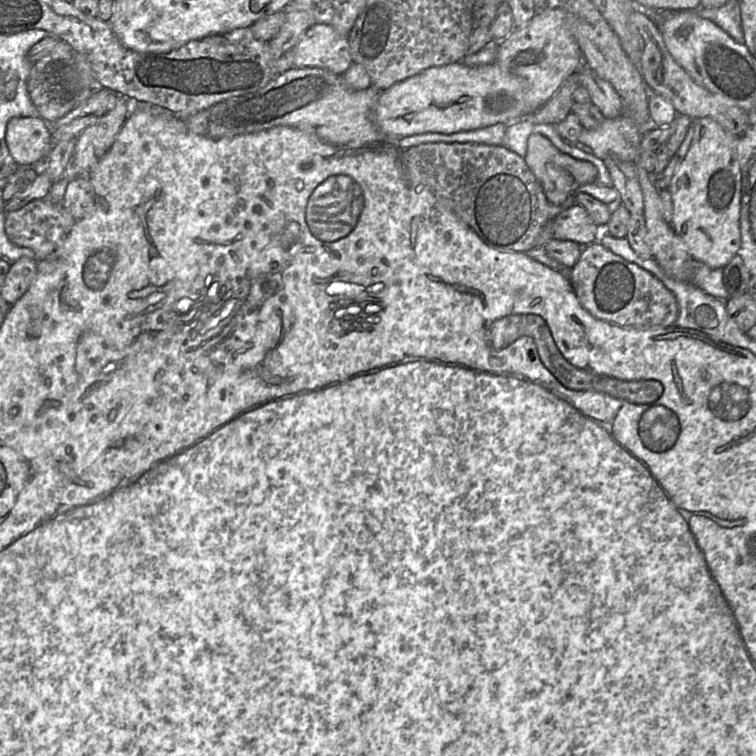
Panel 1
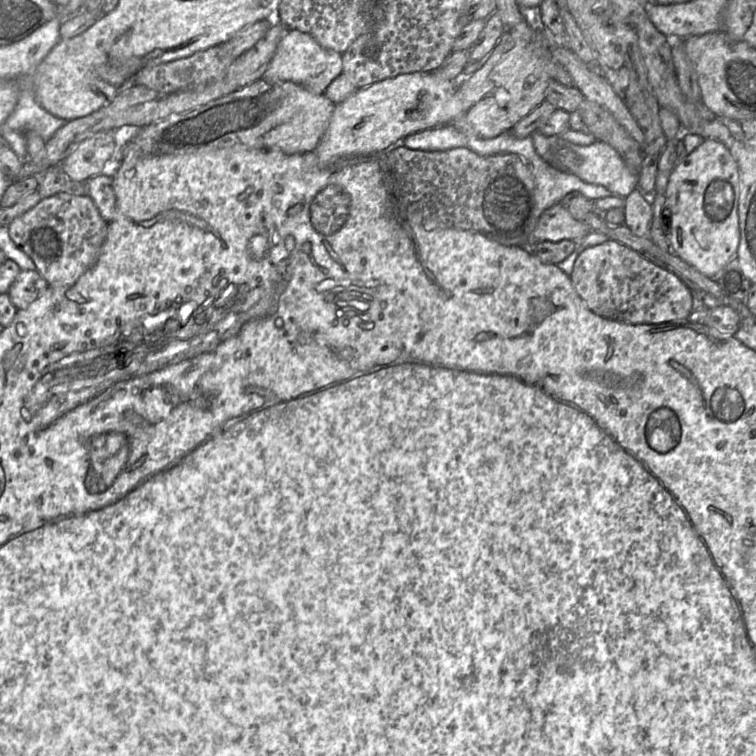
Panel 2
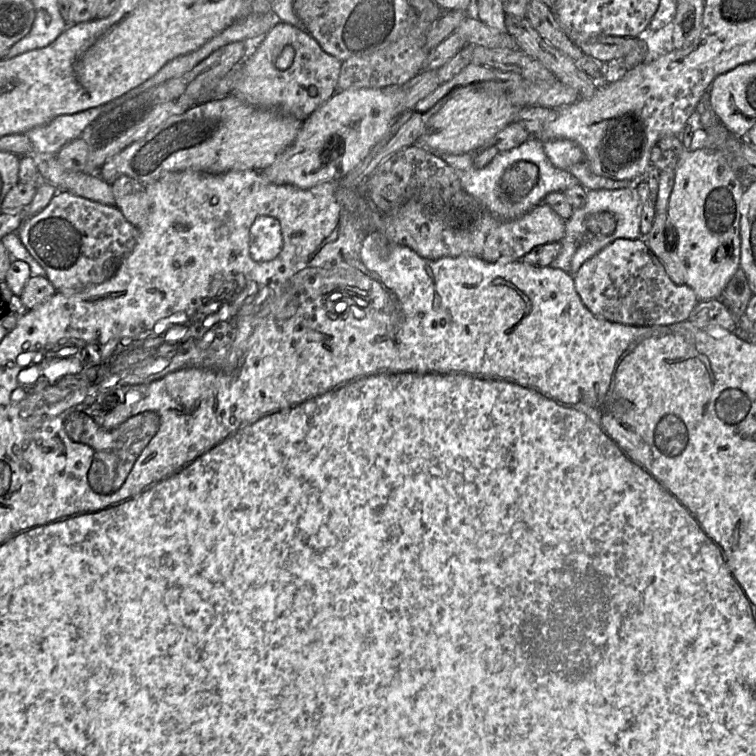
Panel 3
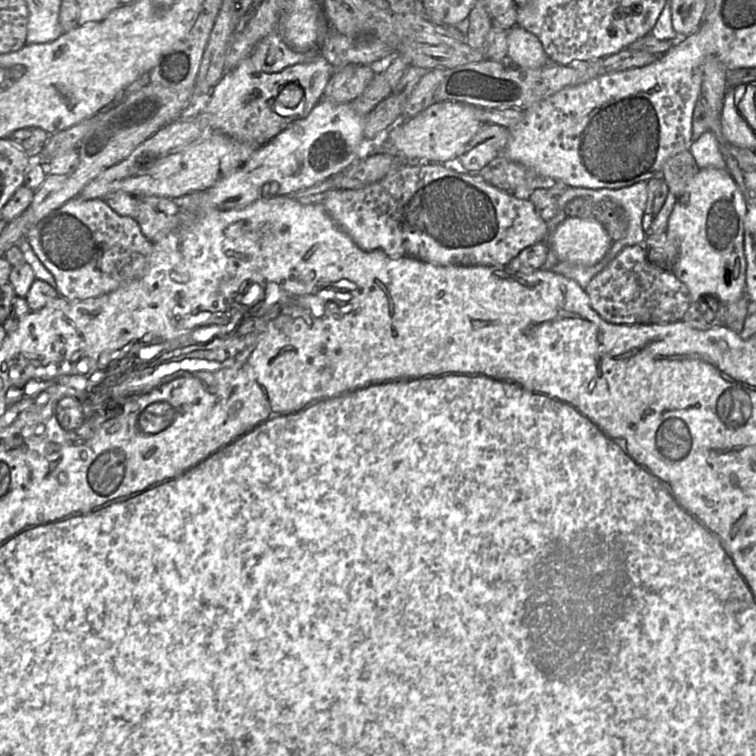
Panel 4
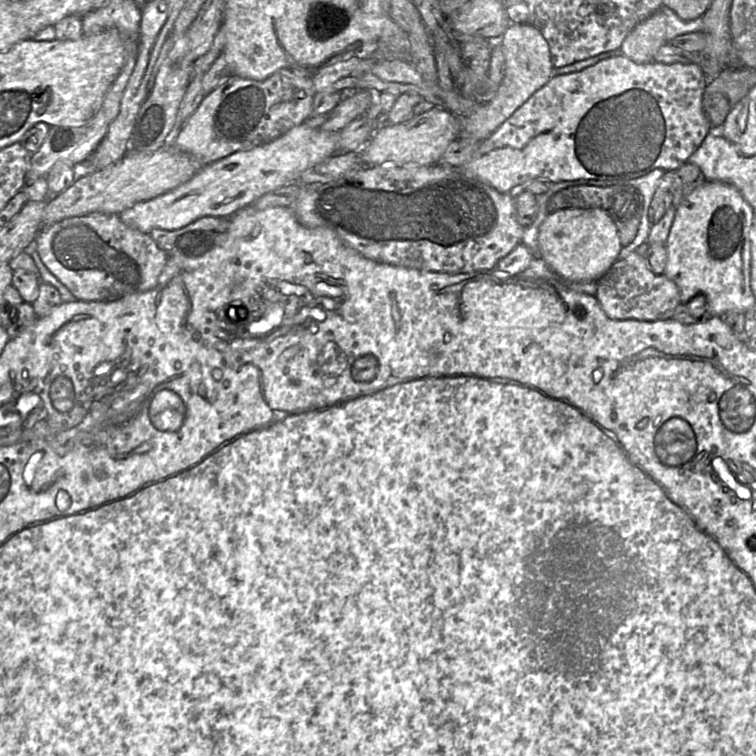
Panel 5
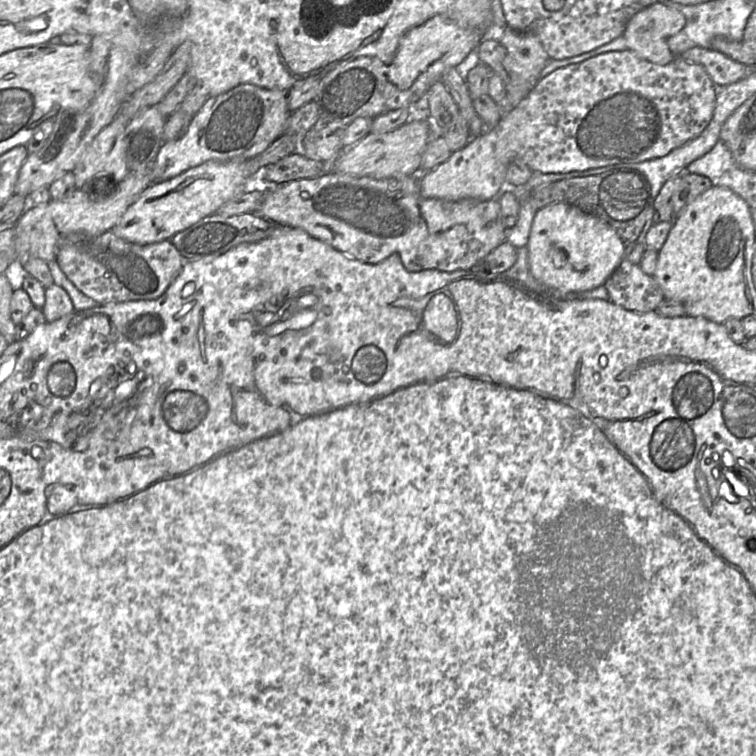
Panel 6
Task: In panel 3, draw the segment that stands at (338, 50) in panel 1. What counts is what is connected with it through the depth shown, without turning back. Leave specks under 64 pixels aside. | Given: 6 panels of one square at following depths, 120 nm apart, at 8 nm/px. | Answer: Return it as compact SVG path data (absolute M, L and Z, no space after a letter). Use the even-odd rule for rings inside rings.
M279 21L264 37L247 39L245 42L246 58L241 65L241 76L230 95L249 105L278 109L304 121L336 93L341 62L324 52L303 28ZM286 46L294 49L294 59L289 68L279 70L275 62Z

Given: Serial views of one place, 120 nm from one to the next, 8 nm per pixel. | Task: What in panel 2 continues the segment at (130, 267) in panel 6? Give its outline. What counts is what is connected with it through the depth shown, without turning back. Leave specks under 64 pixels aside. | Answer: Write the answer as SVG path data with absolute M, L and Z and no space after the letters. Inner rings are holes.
M62 191L41 199L32 209L15 218L9 224L8 230L12 241L33 260L36 270L49 286L68 287L74 285L97 261L107 236L108 222L102 218L97 206L88 195Z

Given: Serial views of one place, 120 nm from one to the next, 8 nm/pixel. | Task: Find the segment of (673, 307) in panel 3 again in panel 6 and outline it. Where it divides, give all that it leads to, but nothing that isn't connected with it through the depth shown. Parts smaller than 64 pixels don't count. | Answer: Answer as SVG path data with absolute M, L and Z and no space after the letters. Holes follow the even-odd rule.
M624 257L604 286L610 301L637 313L655 311L665 300L654 277L643 272L639 265L631 263L627 257Z

